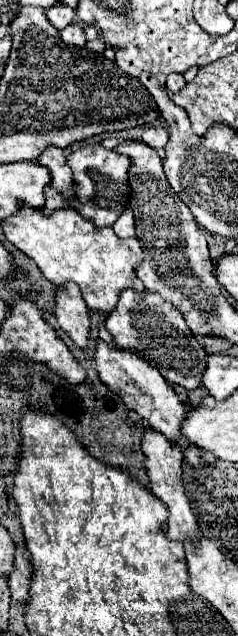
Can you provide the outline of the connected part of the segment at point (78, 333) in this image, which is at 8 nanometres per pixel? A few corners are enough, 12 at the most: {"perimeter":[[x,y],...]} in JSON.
{"perimeter":[[76,284],[56,286],[58,326],[86,348],[88,306]]}

